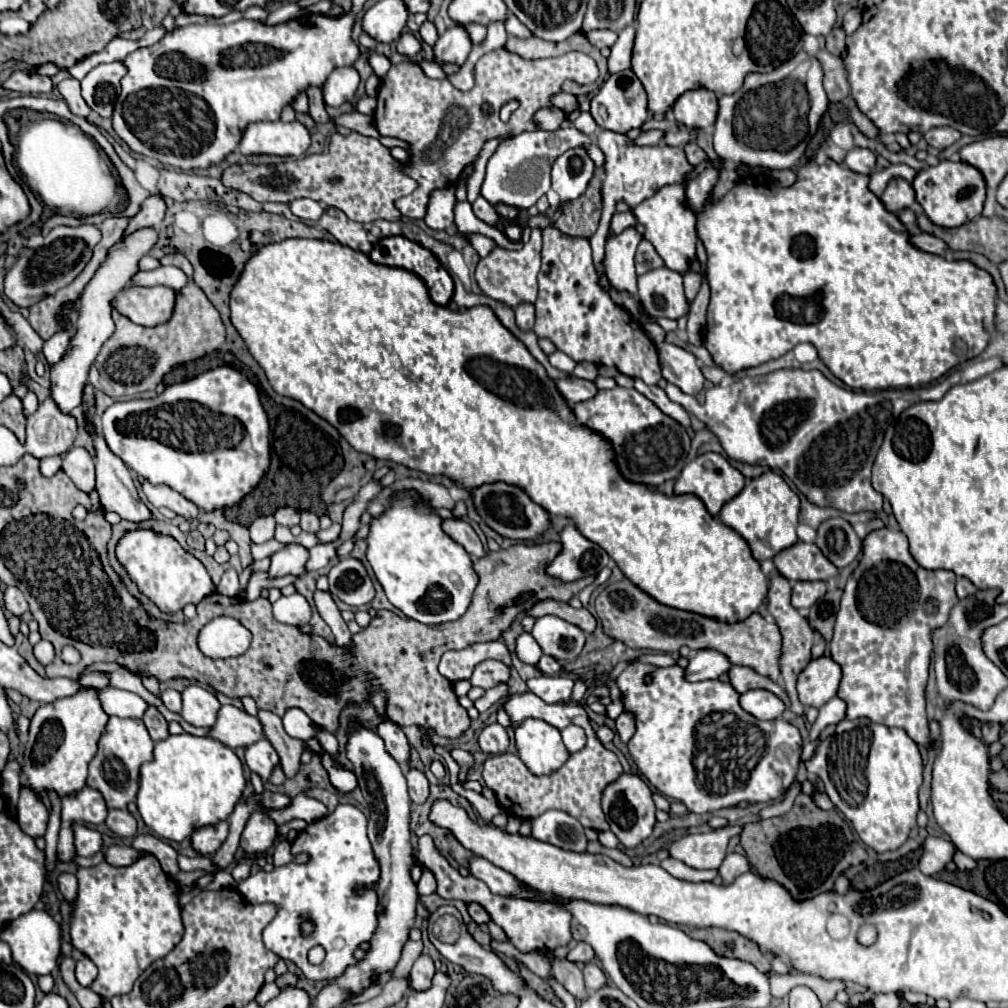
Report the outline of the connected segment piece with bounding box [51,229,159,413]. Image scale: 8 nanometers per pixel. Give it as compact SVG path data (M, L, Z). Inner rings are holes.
M137 229L137 233L125 235L117 245L113 245L113 249L109 249L109 257L99 265L93 279L85 285L79 297L79 311L75 319L73 341L69 341L69 353L65 353L57 365L51 365L51 395L63 413L69 413L83 401L89 367L93 365L101 345L115 331L115 323L111 319L113 299L131 285L133 275L139 271L139 259L149 253L149 249L157 243L157 237L157 229Z

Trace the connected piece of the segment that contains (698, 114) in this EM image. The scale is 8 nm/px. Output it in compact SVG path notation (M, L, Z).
M709 89L685 91L673 103L673 115L687 129L705 129L715 123L717 117L717 95Z

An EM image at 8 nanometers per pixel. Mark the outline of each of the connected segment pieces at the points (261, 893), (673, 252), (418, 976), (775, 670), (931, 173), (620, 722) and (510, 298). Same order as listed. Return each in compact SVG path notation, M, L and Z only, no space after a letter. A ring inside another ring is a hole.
M339 805L331 815L317 819L309 823L297 839L291 843L291 855L297 853L309 853L311 861L307 865L287 863L281 867L275 867L273 871L259 871L251 875L249 879L241 881L237 885L237 891L245 897L247 903L273 903L277 907L275 919L265 927L263 931L263 943L267 949L277 953L285 961L293 961L307 979L321 979L329 981L333 977L339 977L345 967L355 963L353 951L363 943L369 941L375 927L377 927L377 895L371 889L371 885L379 879L379 863L373 855L373 849L367 839L367 817L355 807L355 805ZM363 885L363 893L355 893L355 887ZM311 921L315 925L311 935L303 935L301 923ZM313 945L323 945L327 951L327 957L321 965L311 965L307 961L307 951Z
M677 183L677 185L665 185L665 189L659 189L653 197L641 201L641 205L629 207L625 203L617 203L617 211L631 211L637 219L637 223L643 227L643 237L653 243L657 253L663 257L665 265L677 273L685 273L689 269L689 263L695 259L695 245L697 245L697 235L695 235L695 213L693 209L685 203L685 187L687 183Z
M421 955L413 969L411 969L411 975L409 975L409 987L413 991L425 991L429 989L431 981L433 981L433 973L435 973L435 965L433 965L433 959L429 955Z
M629 579L617 581L607 585L595 601L597 615L603 623L605 633L611 639L617 639L625 643L627 647L637 649L655 649L655 651L679 651L683 645L689 649L715 649L723 653L731 665L743 665L751 667L759 675L765 675L773 681L779 681L781 667L781 633L777 623L769 623L763 619L761 613L751 613L745 621L735 623L723 623L713 617L697 615L691 611L673 609L667 605L661 605L653 597L649 597L645 591L641 591L637 585L633 585Z
M939 161L935 167L927 167L917 173L913 181L913 189L917 193L917 201L921 203L927 217L941 227L961 227L981 215L985 203L985 179L981 171L971 167L969 163L953 163L953 161ZM961 191L969 191L967 197L961 197Z
M621 713L617 717L617 733L621 735L621 741L629 741L635 733L635 721L633 721L633 713Z
M541 229L531 231L529 243L523 245L519 251L509 251L503 247L495 247L487 257L477 263L475 281L481 291L509 307L517 307L519 303L535 303L537 299L537 273L541 265Z

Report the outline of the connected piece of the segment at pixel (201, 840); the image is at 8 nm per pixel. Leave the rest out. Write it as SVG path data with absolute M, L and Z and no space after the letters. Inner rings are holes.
M219 821L217 825L207 825L207 827L195 829L191 835L191 845L197 853L211 857L227 839L227 831L229 831L227 821Z

